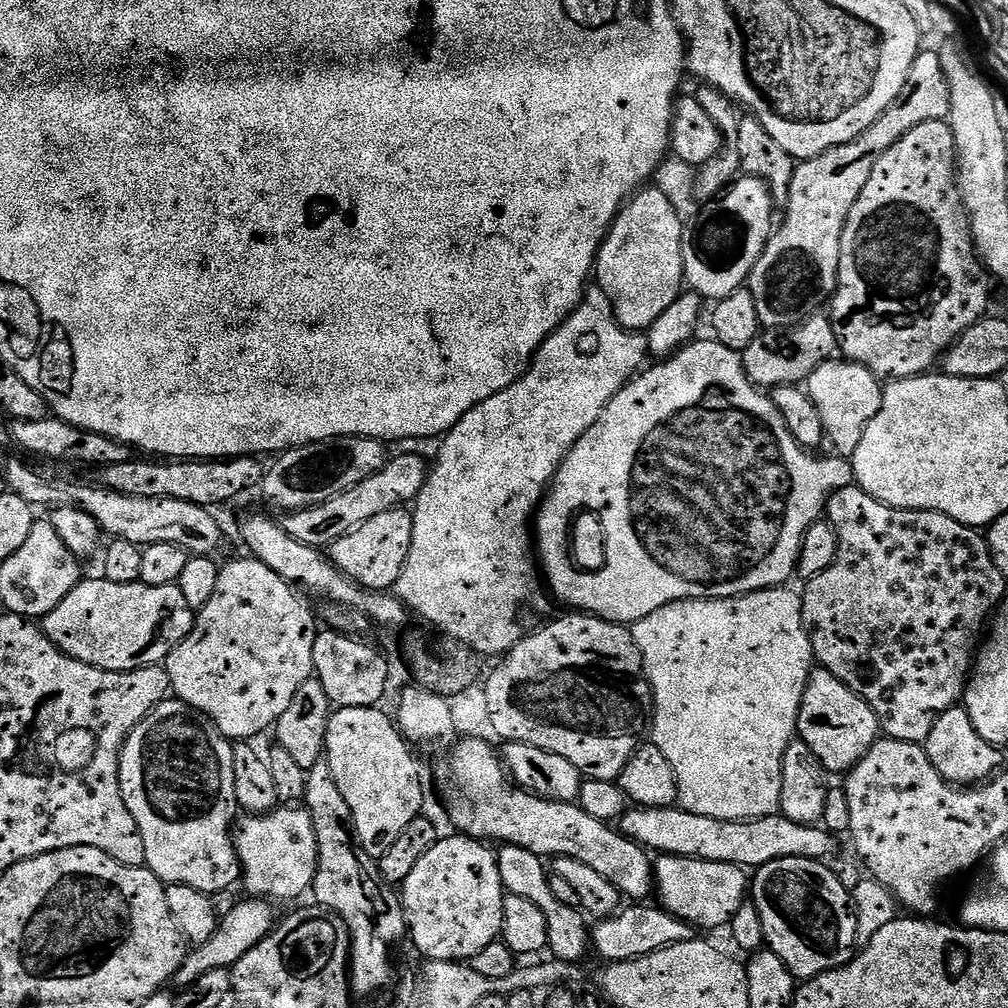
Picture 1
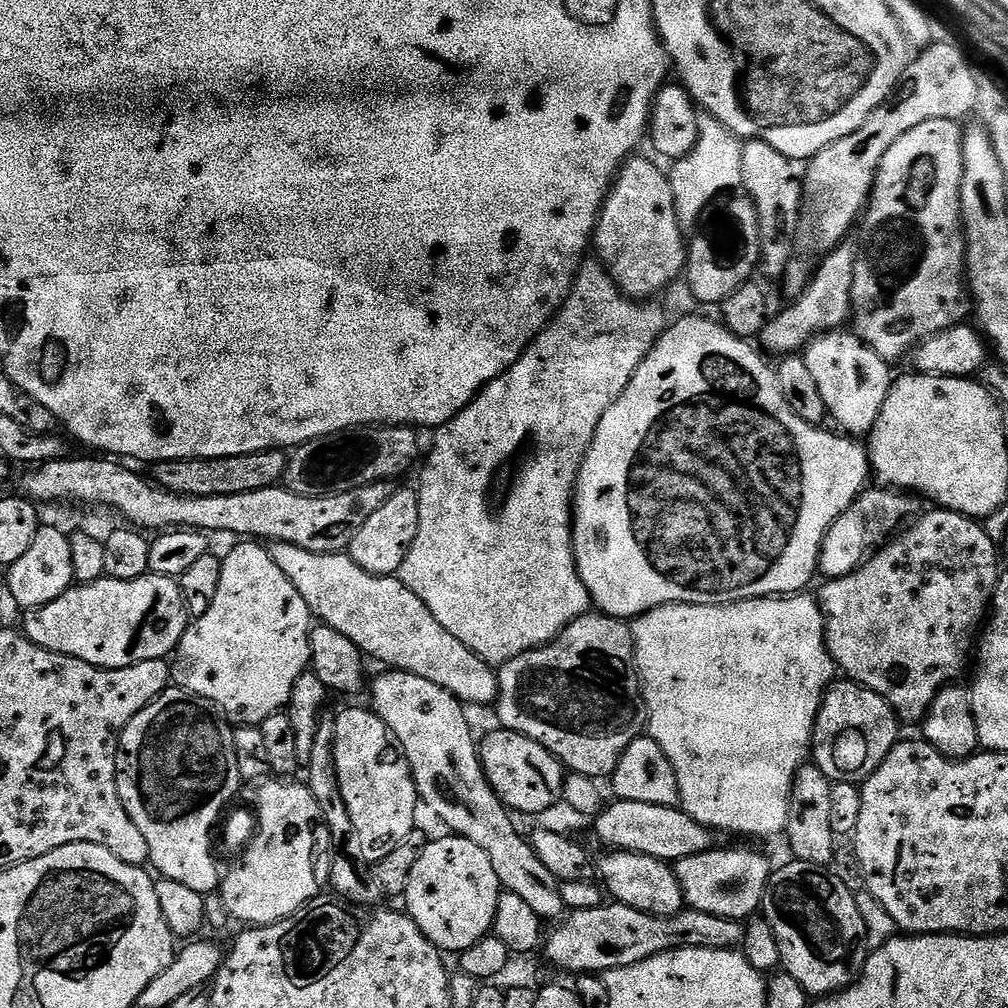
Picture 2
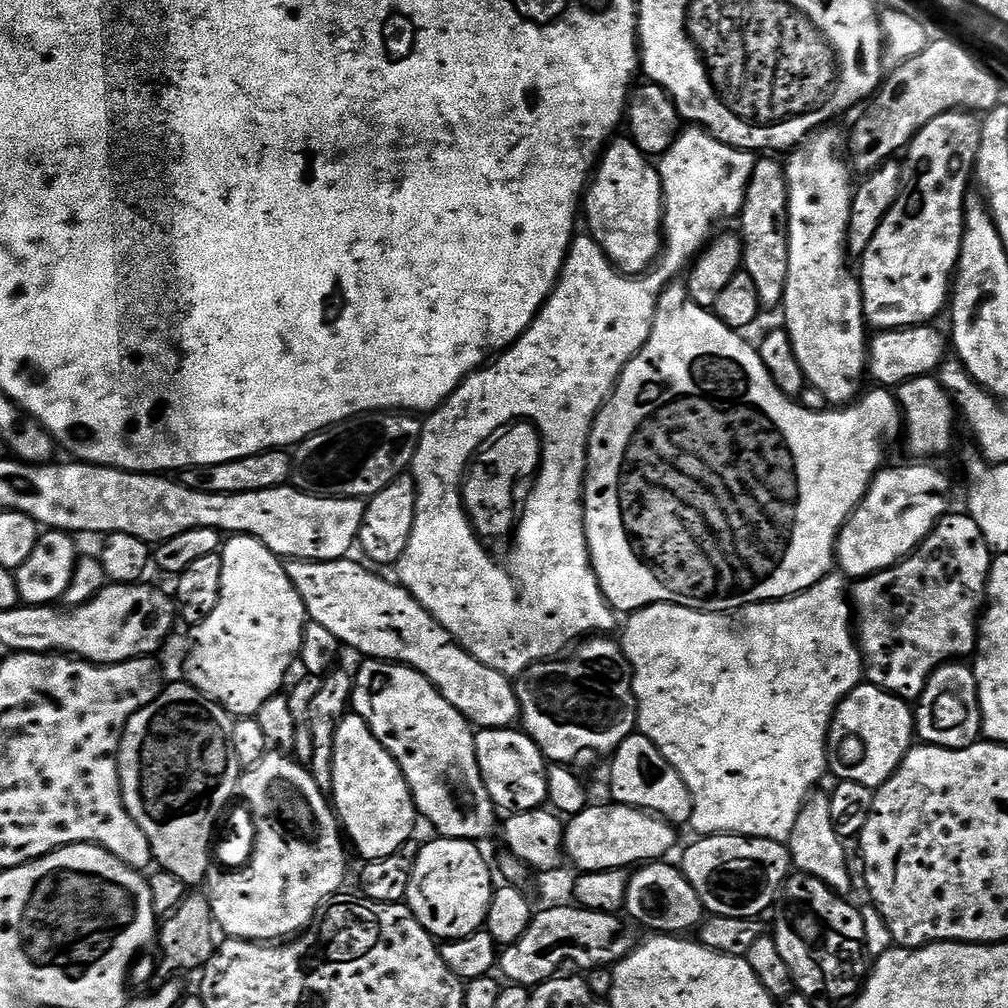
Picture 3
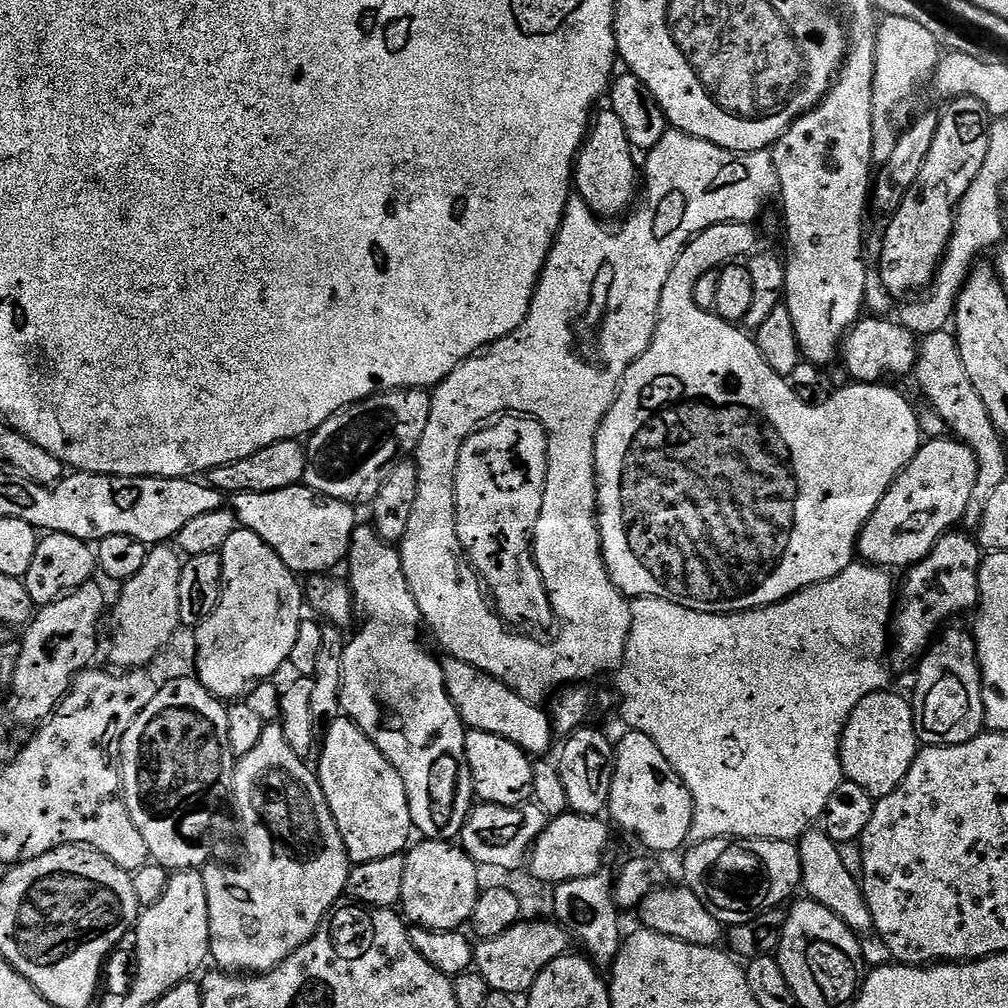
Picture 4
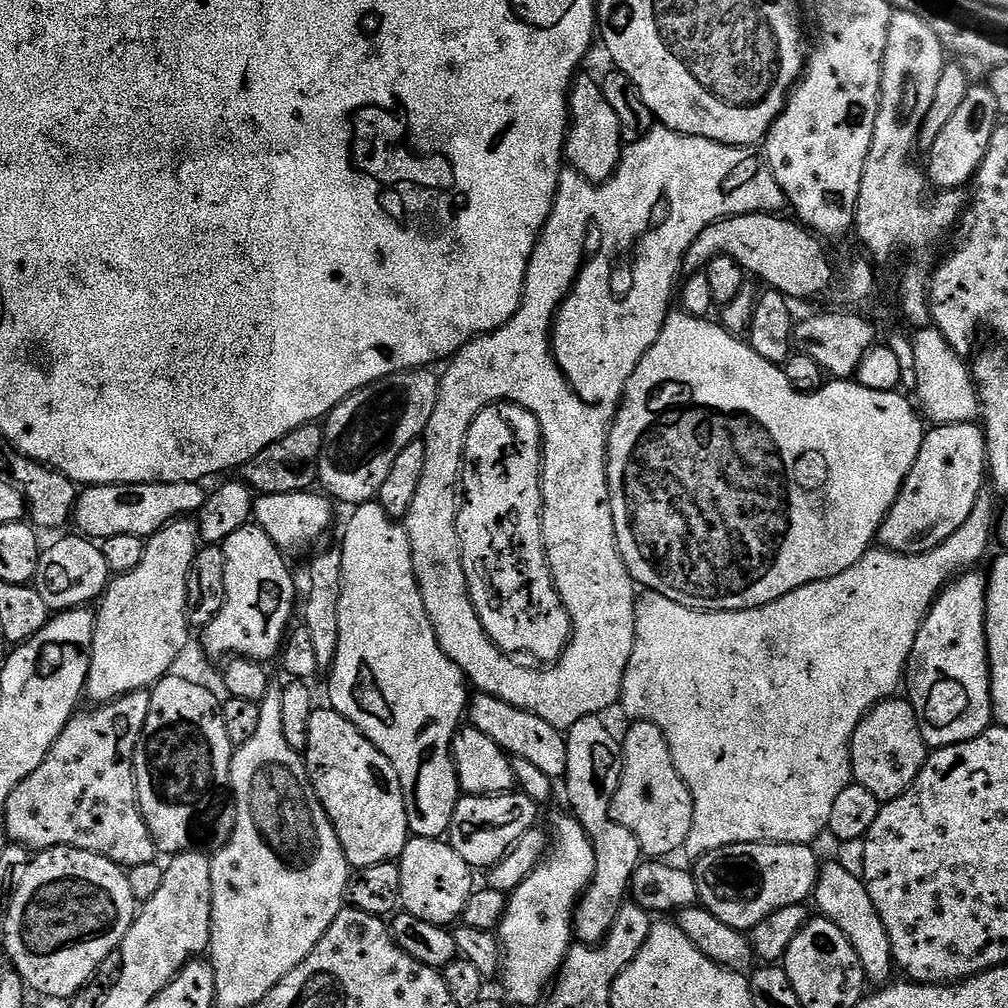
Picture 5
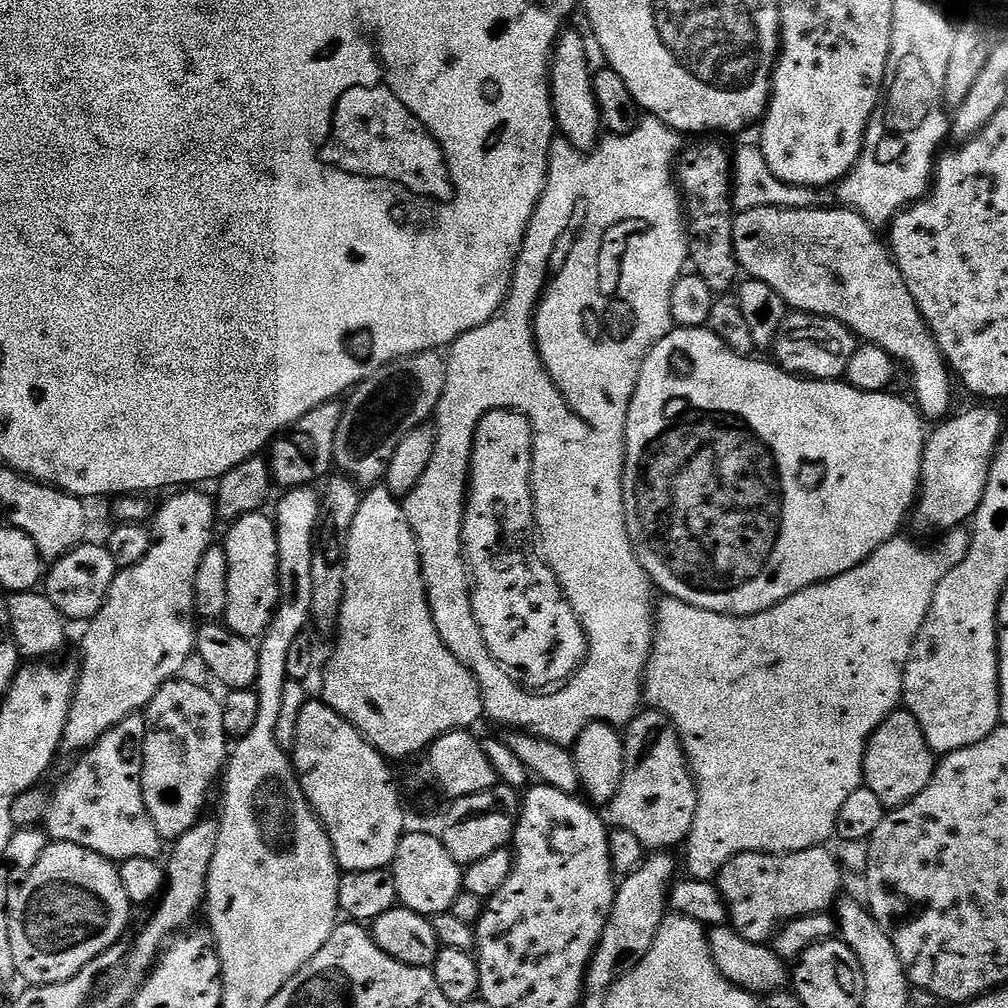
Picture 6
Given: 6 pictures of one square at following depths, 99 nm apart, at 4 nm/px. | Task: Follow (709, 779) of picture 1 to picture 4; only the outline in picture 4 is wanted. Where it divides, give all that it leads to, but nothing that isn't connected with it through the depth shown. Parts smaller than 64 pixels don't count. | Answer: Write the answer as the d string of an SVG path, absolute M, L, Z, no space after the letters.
M854 562L850 566L846 566L846 570L842 570L842 574L838 574L826 582L804 588L801 592L795 592L792 596L786 597L785 600L779 600L776 604L771 604L765 608L751 608L748 612L699 612L698 610L690 610L686 606L678 606L674 602L663 600L657 596L641 596L631 601L632 625L628 635L628 645L624 651L624 663L622 665L624 677L620 680L620 692L624 695L624 720L628 723L627 727L631 731L646 734L655 742L658 750L662 750L662 754L666 754L666 762L670 762L670 766L674 766L674 770L690 790L692 805L695 806L696 813L692 819L692 829L688 835L689 841L699 842L701 840L735 838L737 840L790 840L796 842L815 825L812 824L815 820L817 823L823 817L826 806L830 802L830 794L834 794L834 790L838 790L838 786L844 783L846 779L840 761L840 736L844 733L844 727L854 710L854 706L858 706L858 702L862 702L862 698L866 698L875 692L883 692L889 687L890 625L894 619L894 609L898 604L898 584L895 579L892 581L892 576L893 573L889 569L867 562Z

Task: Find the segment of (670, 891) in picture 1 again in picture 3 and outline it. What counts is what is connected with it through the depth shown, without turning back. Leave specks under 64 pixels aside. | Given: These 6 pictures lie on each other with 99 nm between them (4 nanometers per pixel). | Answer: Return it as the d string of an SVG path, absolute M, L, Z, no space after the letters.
M727 834L701 836L693 841L678 864L704 904L705 913L726 918L760 918L777 903L784 882L793 871L787 843Z

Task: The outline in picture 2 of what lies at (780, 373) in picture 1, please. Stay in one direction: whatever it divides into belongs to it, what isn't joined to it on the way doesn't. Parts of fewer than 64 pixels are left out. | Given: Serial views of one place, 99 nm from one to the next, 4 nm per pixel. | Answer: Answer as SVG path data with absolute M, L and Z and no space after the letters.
M845 238L827 253L828 256L815 269L808 289L791 301L789 308L773 315L766 322L758 337L758 344L765 353L773 352L776 358L803 353L808 341L825 330L835 329L852 311L852 287L854 286L854 262L858 244L855 239Z

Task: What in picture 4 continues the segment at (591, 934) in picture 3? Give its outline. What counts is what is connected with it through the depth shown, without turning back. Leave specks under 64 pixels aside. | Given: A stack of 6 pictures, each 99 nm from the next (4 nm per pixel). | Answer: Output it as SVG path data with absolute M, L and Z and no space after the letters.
M552 918L529 919L489 940L480 940L474 948L474 968L488 980L491 991L505 992L514 997L527 994L534 982L554 962L565 955L574 941L571 931Z

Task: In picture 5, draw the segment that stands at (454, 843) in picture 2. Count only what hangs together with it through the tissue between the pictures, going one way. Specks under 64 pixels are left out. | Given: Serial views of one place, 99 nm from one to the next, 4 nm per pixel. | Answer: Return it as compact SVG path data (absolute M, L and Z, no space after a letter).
M412 836L398 863L402 874L400 902L403 911L414 918L422 918L422 922L445 926L455 925L463 917L466 902L474 891L474 869L462 858L462 854L453 850L451 844L440 838L431 840L425 836Z

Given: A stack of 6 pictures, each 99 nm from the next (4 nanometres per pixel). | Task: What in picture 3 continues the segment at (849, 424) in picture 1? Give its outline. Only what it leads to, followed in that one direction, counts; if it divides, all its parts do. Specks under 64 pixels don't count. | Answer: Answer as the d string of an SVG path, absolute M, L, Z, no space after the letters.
M825 126L812 133L803 144L797 144L787 156L784 173L788 175L790 270L786 274L782 324L790 334L790 342L794 342L794 358L798 358L798 366L802 366L805 381L811 387L813 384L829 400L829 405L847 406L861 395L864 371L870 368L870 332L864 319L864 299L860 293L857 273L848 269L848 227L854 172L845 159L845 133L840 133L836 126Z

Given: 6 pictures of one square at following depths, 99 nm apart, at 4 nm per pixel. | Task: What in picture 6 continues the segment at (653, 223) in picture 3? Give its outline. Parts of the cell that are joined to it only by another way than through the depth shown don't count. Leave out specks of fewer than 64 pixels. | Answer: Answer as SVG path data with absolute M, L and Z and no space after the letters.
M561 31L550 61L550 87L552 89L552 116L556 120L559 135L569 140L580 152L591 152L602 139L602 121L598 102L594 98L592 78L594 68L588 65L588 44L580 32Z

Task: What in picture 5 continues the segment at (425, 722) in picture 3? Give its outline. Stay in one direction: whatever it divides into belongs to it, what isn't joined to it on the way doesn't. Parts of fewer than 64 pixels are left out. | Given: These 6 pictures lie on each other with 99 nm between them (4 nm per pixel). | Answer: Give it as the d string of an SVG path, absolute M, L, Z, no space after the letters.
M378 502L355 505L352 517L344 528L344 544L339 545L342 554L342 598L338 598L338 654L334 658L328 676L328 700L333 712L342 714L350 723L366 737L370 743L394 766L398 774L398 782L404 791L408 830L412 836L425 836L431 840L443 837L447 833L456 804L460 801L460 779L456 773L456 763L452 761L452 739L462 727L466 709L470 704L470 684L464 671L440 649L438 638L434 634L434 626L426 614L426 606L422 602L420 587L414 574L412 547L407 527L393 520L390 514Z

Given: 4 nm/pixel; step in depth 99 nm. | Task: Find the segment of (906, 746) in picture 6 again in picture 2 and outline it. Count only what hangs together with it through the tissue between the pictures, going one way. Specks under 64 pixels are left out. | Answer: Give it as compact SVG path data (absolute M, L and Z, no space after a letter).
M840 678L829 684L820 703L812 731L810 756L833 784L860 786L870 774L874 774L874 770L878 770L878 766L882 766L886 754L890 754L890 750L901 739L900 728L902 729L902 724L896 719L895 710L881 696L874 694L874 690L855 684L853 680Z

